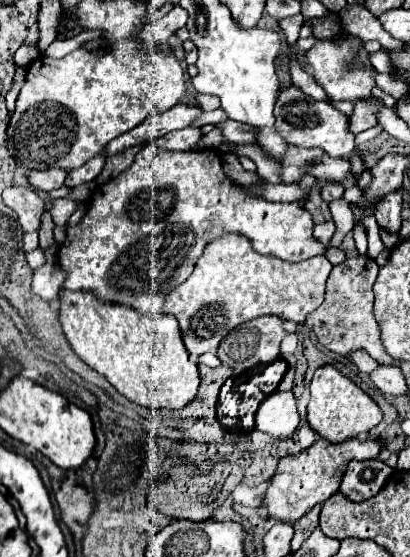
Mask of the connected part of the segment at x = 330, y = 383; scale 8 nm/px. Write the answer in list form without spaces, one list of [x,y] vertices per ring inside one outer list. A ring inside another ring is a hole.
[[[322,365],[314,371],[310,381],[310,403],[308,403],[308,425],[324,439],[340,443],[344,439],[358,437],[358,433],[370,431],[382,421],[380,407],[346,375],[332,365]]]

